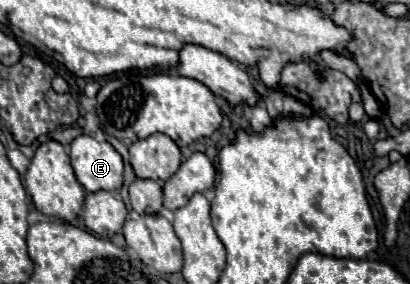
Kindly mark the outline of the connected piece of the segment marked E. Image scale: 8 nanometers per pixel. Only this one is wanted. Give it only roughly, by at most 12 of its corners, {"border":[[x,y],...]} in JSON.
{"border":[[78,136],[72,168],[86,192],[120,190],[122,156]]}

